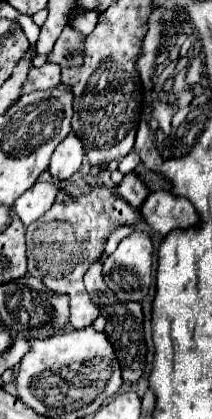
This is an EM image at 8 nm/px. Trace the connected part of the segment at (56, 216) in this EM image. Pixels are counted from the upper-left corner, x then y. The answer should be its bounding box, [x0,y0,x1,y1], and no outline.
[27,185,145,329]

